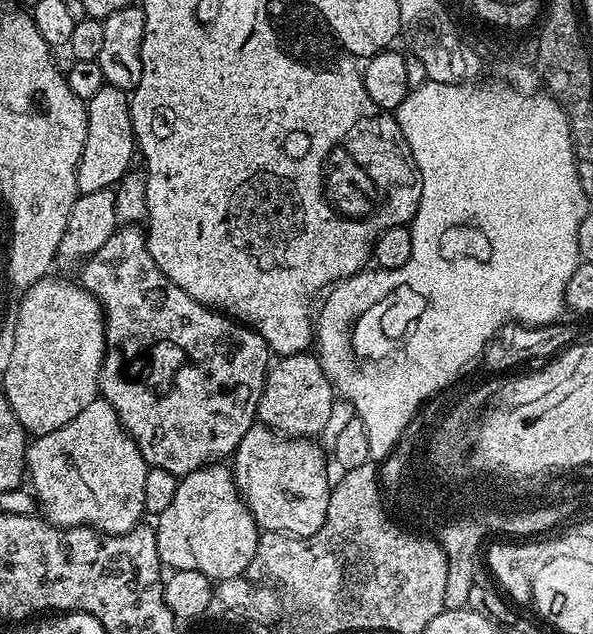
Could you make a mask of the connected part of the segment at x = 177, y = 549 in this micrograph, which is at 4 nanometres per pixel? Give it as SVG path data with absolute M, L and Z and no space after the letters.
M224 463L204 465L198 471L187 473L179 478L177 490L166 511L162 511L154 521L156 531L156 547L160 556L161 566L175 571L202 571L213 582L220 582L235 577L243 577L247 569L253 568L256 561L256 548L262 532L252 513L240 498L236 490L236 481L232 477L231 468Z

